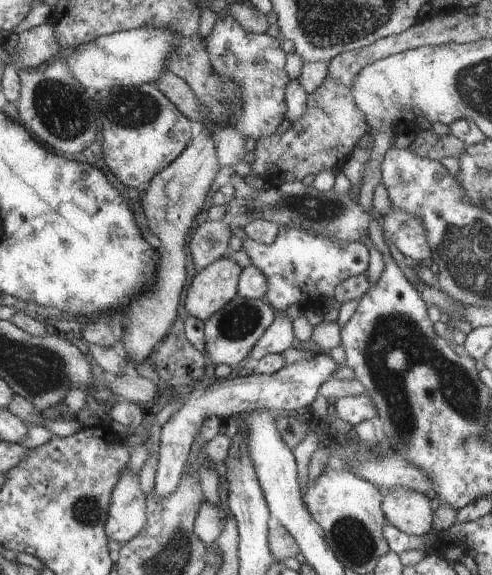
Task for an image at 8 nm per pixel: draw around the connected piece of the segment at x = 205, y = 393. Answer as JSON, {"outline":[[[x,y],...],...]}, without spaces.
{"outline":[[[325,352],[313,353],[309,360],[288,364],[279,372],[271,375],[249,375],[244,378],[212,381],[206,390],[193,389],[189,394],[183,408],[175,412],[170,420],[165,422],[161,430],[161,442],[159,445],[159,458],[155,472],[155,486],[153,492],[159,498],[165,498],[173,494],[181,482],[181,476],[188,463],[191,444],[203,426],[203,420],[207,416],[219,416],[219,419],[230,418],[233,414],[243,414],[254,409],[268,409],[275,414],[290,414],[301,408],[310,406],[318,395],[318,391],[324,383],[333,377],[340,368],[339,364]]]}

